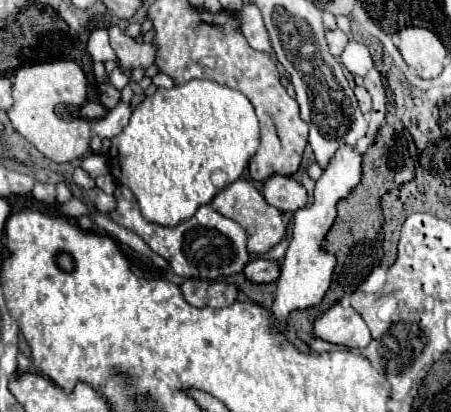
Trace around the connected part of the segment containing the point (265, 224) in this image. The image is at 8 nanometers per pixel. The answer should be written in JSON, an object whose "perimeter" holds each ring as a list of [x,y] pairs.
{"perimeter":[[[237,180],[237,182],[229,184],[225,190],[221,190],[213,198],[211,206],[219,214],[223,214],[223,216],[227,216],[227,218],[231,218],[235,222],[239,222],[245,228],[245,232],[249,234],[247,236],[247,250],[251,254],[265,254],[265,252],[269,252],[275,244],[279,244],[285,238],[287,224],[283,222],[281,212],[275,206],[267,204],[265,198],[257,192],[257,188],[249,180]]]}

